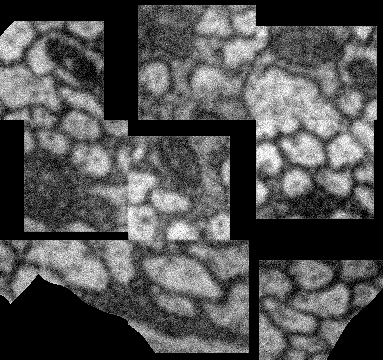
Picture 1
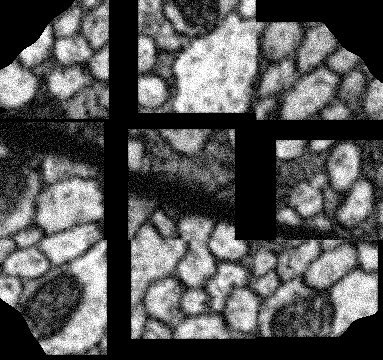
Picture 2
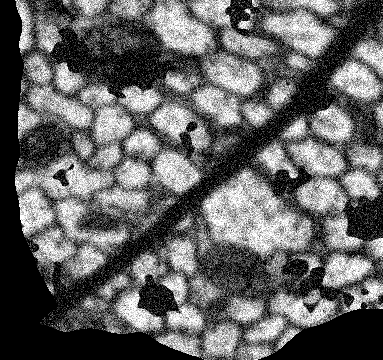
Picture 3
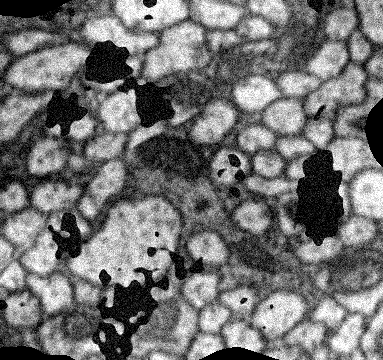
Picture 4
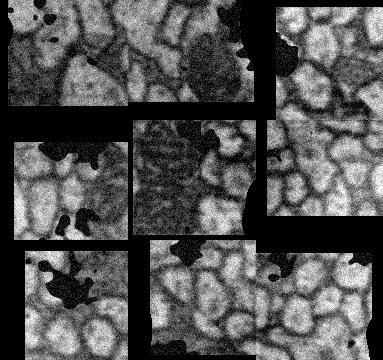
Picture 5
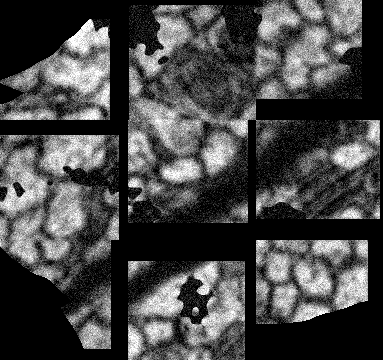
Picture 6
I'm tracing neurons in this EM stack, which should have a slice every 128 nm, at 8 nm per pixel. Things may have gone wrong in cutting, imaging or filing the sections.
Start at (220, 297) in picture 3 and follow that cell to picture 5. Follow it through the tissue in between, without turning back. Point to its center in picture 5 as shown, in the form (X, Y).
(324, 356)

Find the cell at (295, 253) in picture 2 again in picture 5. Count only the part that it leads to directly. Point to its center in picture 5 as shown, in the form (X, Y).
(73, 197)

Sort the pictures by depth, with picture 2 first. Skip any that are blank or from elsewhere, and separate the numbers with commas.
2, 5, 6, 4, 1, 3

